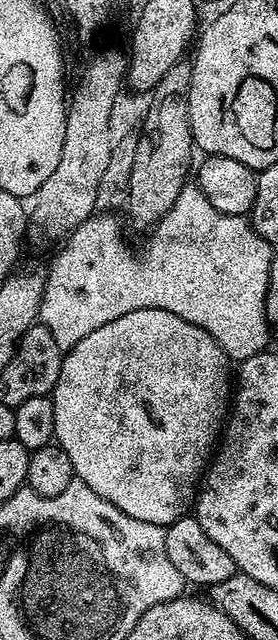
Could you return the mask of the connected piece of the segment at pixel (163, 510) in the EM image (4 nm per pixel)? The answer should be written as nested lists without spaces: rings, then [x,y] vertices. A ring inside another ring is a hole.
[[[137,309],[125,316],[117,317],[108,324],[96,328],[88,336],[82,337],[75,346],[69,347],[62,355],[60,380],[54,386],[53,400],[56,408],[56,432],[54,437],[57,445],[68,452],[68,460],[72,460],[72,468],[77,481],[88,484],[96,496],[108,500],[108,504],[116,504],[120,512],[128,512],[135,520],[144,520],[148,524],[160,527],[172,525],[178,518],[191,509],[196,498],[196,487],[211,461],[215,446],[223,429],[230,406],[232,386],[228,384],[229,358],[220,348],[214,337],[191,321],[176,316],[175,313],[163,309]]]

